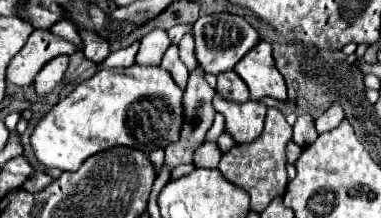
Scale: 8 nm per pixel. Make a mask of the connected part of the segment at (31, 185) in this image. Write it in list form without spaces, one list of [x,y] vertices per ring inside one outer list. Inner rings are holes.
[[[35,172],[33,176],[29,176],[29,180],[21,186],[27,192],[41,192],[49,182],[53,182],[53,178],[45,172]]]

